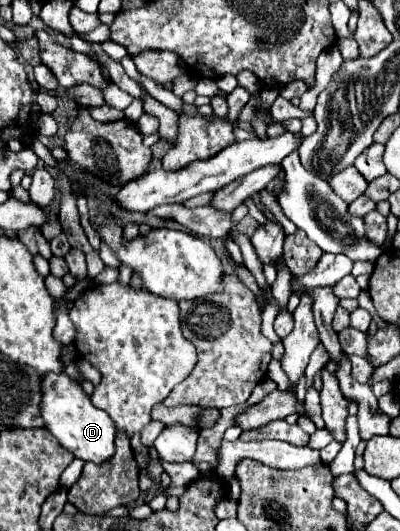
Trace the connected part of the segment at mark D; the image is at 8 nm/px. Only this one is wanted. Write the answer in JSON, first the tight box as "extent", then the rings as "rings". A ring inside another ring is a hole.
{"extent":[41,372,115,464],"rings":[[[65,372],[47,374],[41,382],[43,400],[41,400],[41,416],[47,424],[47,430],[59,440],[63,448],[73,452],[75,458],[83,462],[103,464],[115,454],[115,426],[107,412],[95,408],[83,388],[73,382]]]}

